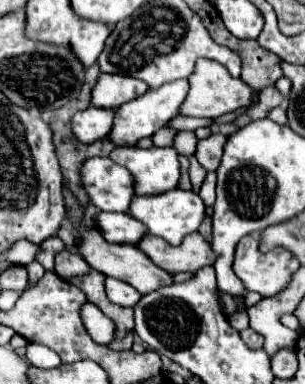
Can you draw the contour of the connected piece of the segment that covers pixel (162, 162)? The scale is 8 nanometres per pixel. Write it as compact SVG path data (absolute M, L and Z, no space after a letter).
M117 147L111 159L133 173L137 195L159 195L179 185L179 155L171 147Z

